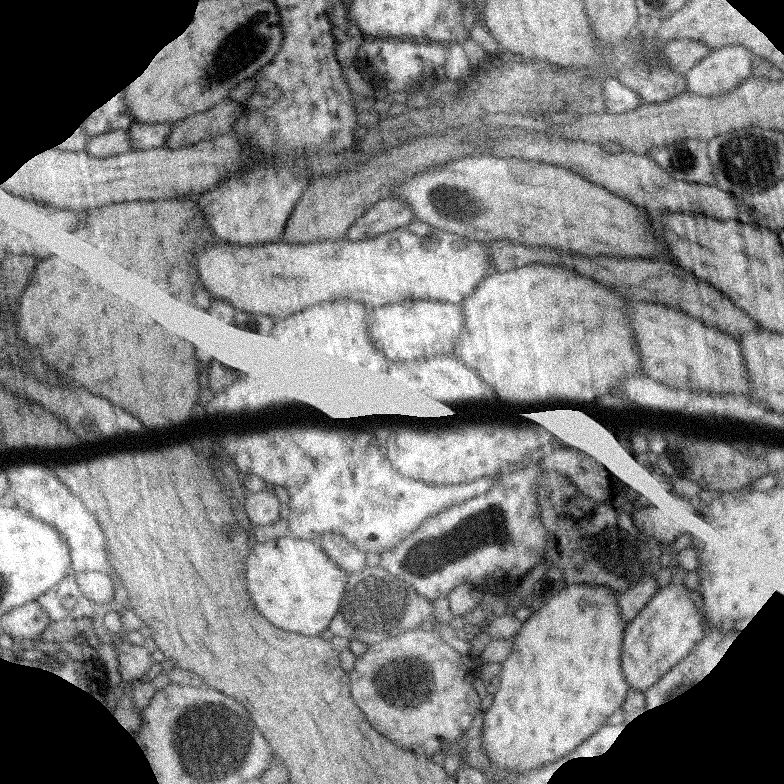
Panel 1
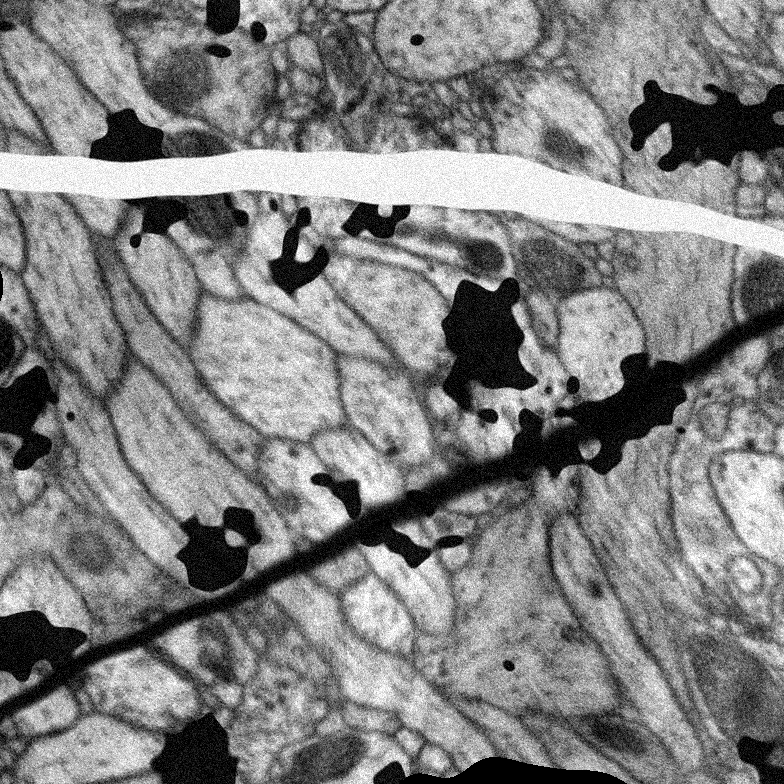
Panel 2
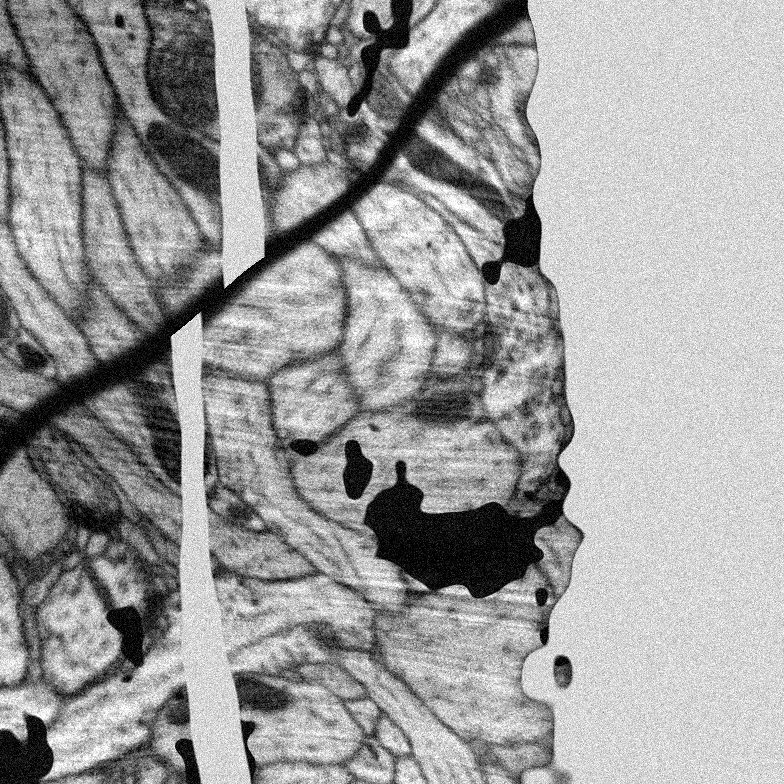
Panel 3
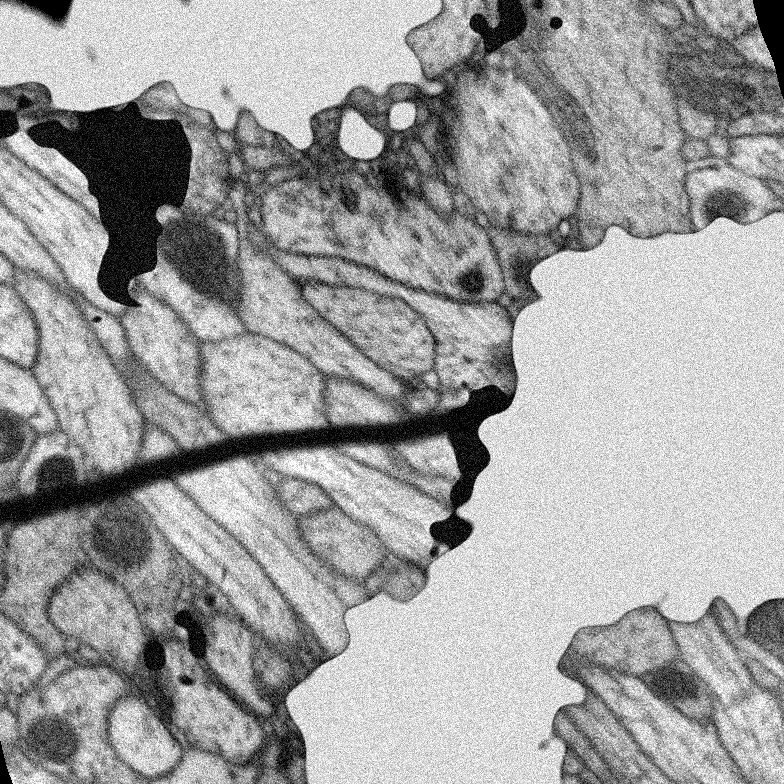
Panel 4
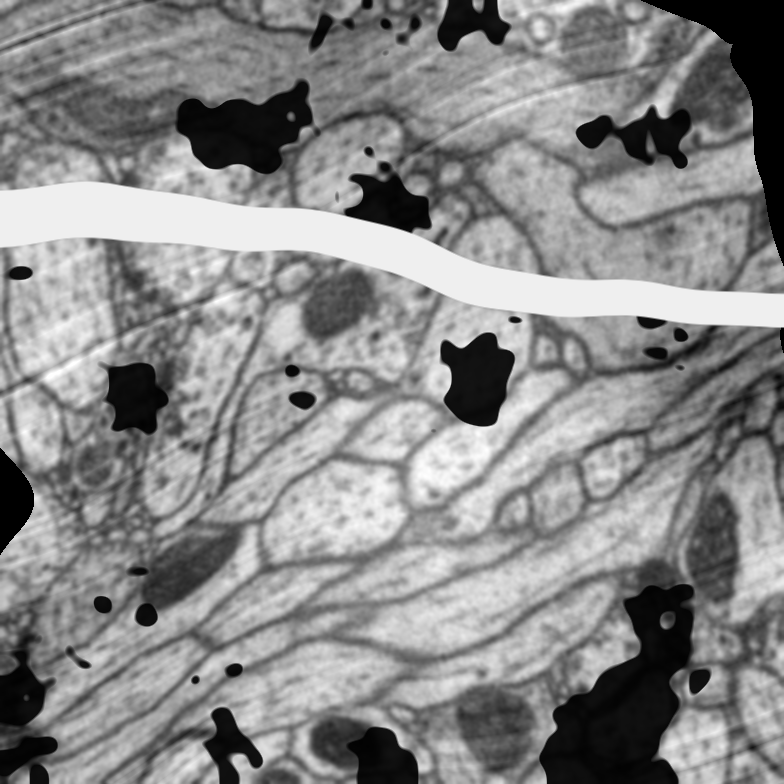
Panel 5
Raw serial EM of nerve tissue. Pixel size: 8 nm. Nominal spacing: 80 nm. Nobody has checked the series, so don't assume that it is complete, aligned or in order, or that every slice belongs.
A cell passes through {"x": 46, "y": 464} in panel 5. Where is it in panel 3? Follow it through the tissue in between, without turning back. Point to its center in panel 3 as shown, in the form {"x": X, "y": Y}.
{"x": 381, "y": 4}

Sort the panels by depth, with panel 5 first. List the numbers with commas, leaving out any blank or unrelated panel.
5, 4, 2, 1, 3

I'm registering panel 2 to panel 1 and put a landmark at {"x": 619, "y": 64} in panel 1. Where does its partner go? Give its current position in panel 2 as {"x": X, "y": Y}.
{"x": 7, "y": 512}

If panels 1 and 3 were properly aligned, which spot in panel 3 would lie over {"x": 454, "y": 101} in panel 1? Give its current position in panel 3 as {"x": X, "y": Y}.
{"x": 127, "y": 525}

